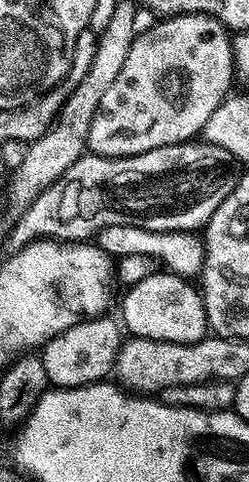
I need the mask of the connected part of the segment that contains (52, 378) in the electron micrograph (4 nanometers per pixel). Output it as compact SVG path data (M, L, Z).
M106 314L97 316L94 320L79 322L71 326L71 330L63 330L63 334L51 338L43 345L39 355L52 387L78 388L84 384L95 384L104 381L108 377L105 375L114 371L117 351L123 343L123 328L111 317L112 315Z

